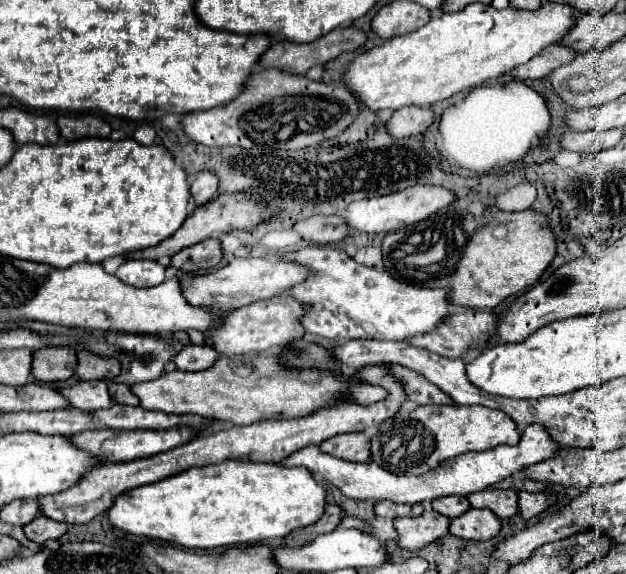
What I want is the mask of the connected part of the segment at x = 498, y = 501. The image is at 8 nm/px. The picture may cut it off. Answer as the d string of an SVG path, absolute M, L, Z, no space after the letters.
M486 488L466 496L474 508L490 508L500 520L518 514L518 494L516 490L496 490Z

